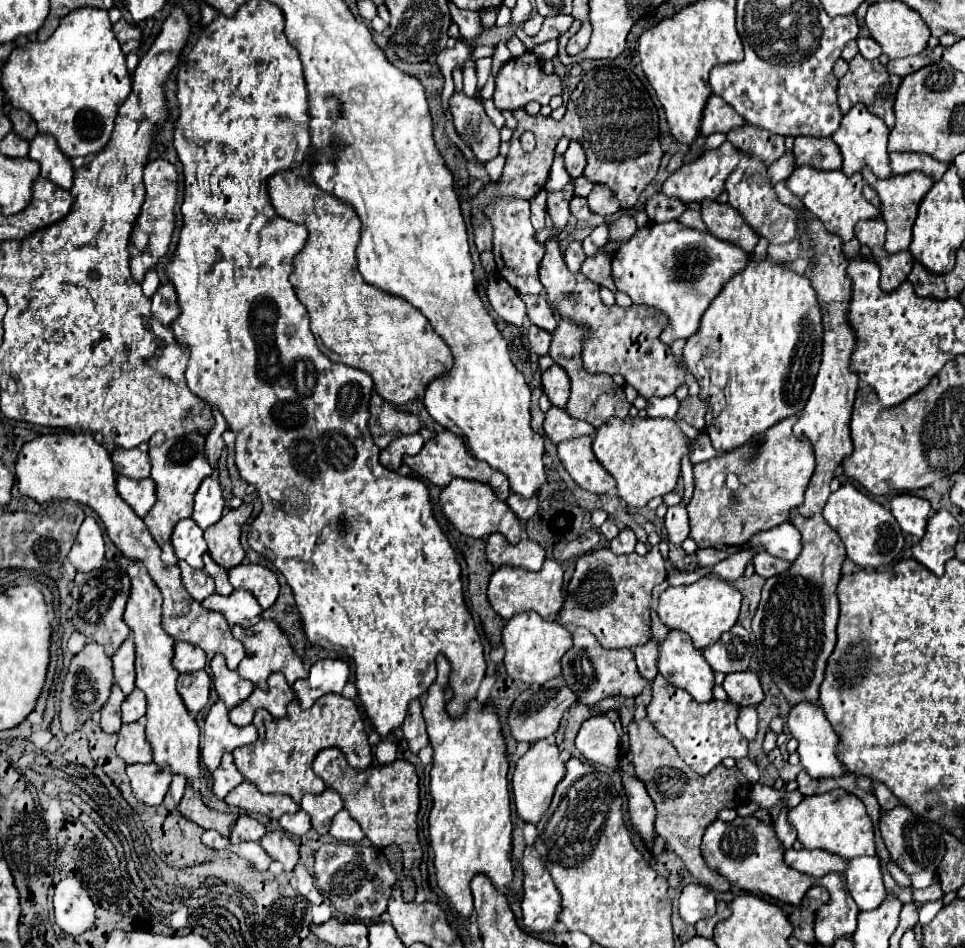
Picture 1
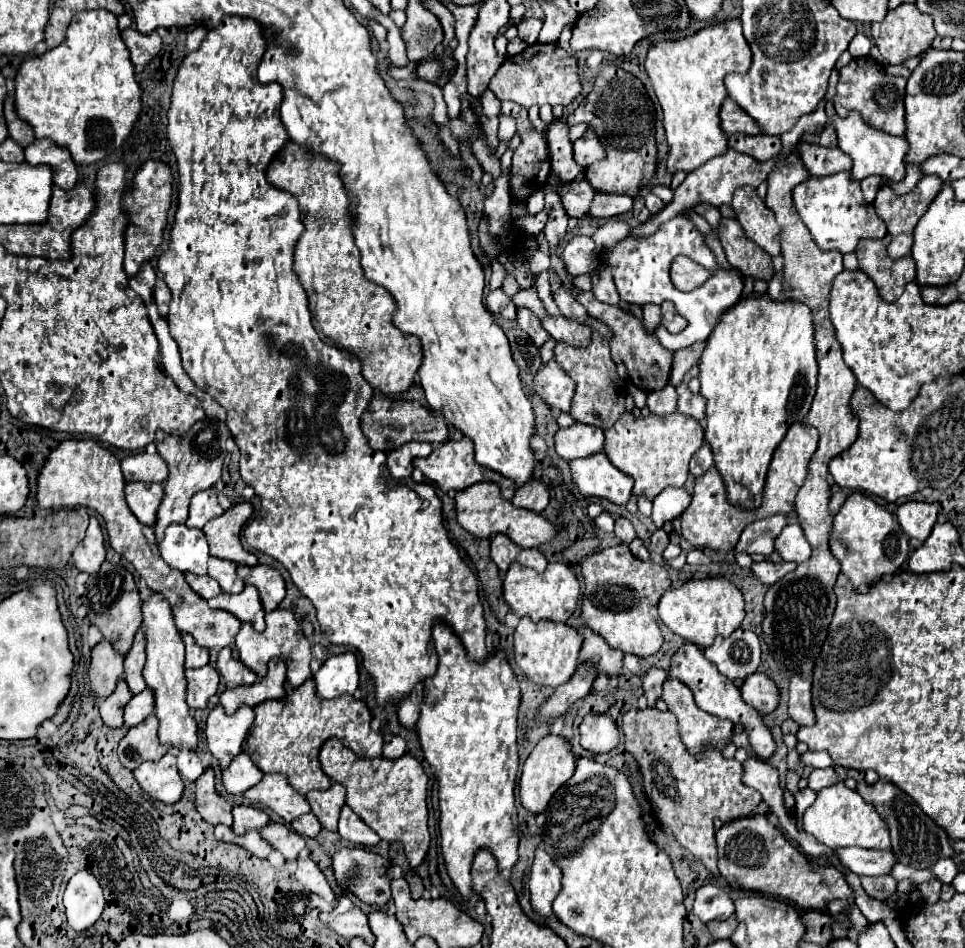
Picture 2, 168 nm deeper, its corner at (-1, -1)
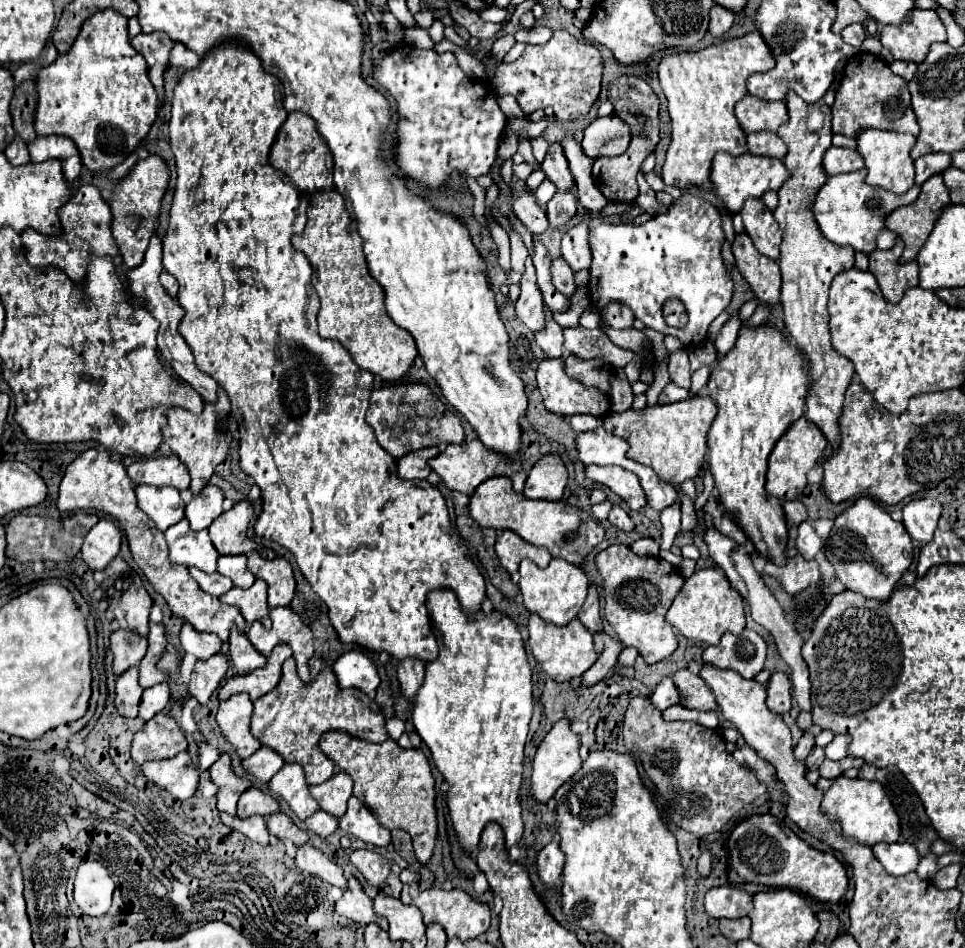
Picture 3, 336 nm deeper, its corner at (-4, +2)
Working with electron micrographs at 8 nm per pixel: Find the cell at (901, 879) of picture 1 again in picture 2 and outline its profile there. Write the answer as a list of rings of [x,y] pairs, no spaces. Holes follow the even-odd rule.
[[[836,782],[818,792],[816,802],[804,812],[804,830],[812,834],[820,844],[826,844],[830,848],[846,848],[846,846],[876,848],[876,850],[890,848],[890,832],[886,820],[880,818],[876,808],[870,806],[870,802],[866,802],[856,790],[846,788],[844,782]]]

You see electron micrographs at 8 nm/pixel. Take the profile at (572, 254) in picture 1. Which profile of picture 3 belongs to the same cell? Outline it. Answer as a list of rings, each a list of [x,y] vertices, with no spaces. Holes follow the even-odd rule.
[[[587,221],[569,229],[561,239],[561,257],[573,271],[591,267],[591,247],[589,247],[589,227]]]

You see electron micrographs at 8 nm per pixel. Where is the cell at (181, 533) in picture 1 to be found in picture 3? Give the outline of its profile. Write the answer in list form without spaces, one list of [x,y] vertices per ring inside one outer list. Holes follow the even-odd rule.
[[[187,519],[171,525],[165,531],[165,539],[169,545],[169,559],[171,563],[197,567],[205,573],[215,571],[217,565],[217,549],[213,547],[207,531],[193,531]]]

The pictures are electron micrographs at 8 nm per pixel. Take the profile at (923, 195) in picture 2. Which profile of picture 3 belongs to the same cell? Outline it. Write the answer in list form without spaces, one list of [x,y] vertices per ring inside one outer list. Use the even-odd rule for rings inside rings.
[[[933,175],[921,185],[921,193],[911,205],[903,205],[891,211],[891,215],[885,219],[885,225],[905,243],[901,263],[915,259],[941,209],[949,203],[949,191],[943,183],[943,177]]]

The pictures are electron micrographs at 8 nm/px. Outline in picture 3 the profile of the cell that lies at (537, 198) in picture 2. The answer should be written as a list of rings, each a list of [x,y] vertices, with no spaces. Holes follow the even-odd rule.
[[[547,179],[537,187],[535,191],[535,197],[537,197],[537,203],[539,205],[547,205],[547,201],[555,195],[555,189],[553,189],[553,183],[549,183]]]

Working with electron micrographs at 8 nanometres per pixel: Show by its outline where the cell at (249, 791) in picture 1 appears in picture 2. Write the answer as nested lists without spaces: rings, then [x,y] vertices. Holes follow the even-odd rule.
[[[266,774],[262,782],[246,790],[244,796],[262,808],[272,808],[286,824],[310,812],[310,804],[306,802],[306,796],[298,794],[286,782],[286,774]]]

